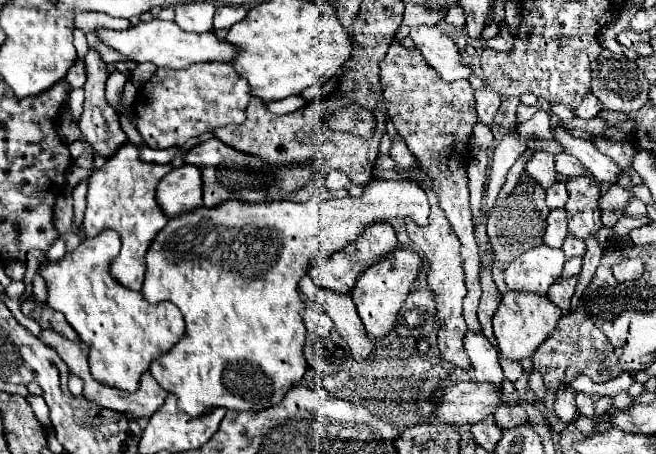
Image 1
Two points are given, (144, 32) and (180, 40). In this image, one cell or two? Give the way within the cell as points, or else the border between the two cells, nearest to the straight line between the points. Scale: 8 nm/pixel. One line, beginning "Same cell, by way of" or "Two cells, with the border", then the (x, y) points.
Same cell, by way of (163, 39)

